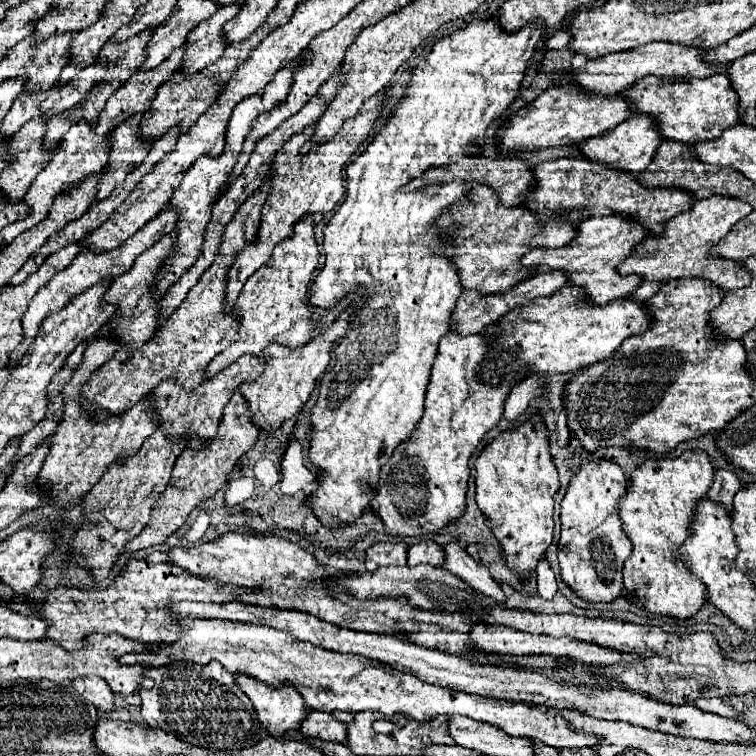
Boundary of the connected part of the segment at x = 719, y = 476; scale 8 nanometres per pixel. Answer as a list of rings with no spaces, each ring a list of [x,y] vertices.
[[[716,470],[716,476],[714,476],[714,484],[708,492],[710,500],[720,504],[722,508],[726,508],[726,512],[732,512],[732,500],[734,500],[734,494],[742,488],[742,482],[738,480],[738,476],[730,470]]]

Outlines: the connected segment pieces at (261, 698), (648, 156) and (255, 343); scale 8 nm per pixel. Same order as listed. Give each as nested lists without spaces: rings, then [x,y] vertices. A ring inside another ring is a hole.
[[[236,676],[236,684],[252,700],[258,720],[270,736],[284,740],[286,732],[300,730],[306,706],[296,688],[266,688],[266,684],[248,676]]]
[[[630,116],[628,120],[618,124],[614,130],[608,130],[600,136],[588,138],[586,142],[578,144],[578,150],[590,162],[600,162],[600,164],[606,164],[608,168],[614,168],[620,172],[638,174],[638,172],[646,170],[646,166],[654,158],[654,152],[660,142],[662,140],[658,140],[658,132],[654,132],[654,128],[650,128],[650,120],[646,120],[646,116]]]
[[[300,220],[296,224],[294,236],[288,242],[284,240],[282,244],[278,244],[270,260],[262,268],[258,268],[258,272],[252,274],[246,286],[242,288],[234,306],[236,318],[240,322],[238,338],[210,362],[206,378],[212,378],[214,374],[222,372],[244,354],[260,356],[270,342],[284,344],[292,350],[310,342],[312,330],[316,328],[316,320],[312,308],[306,306],[306,300],[314,272],[318,268],[319,257],[318,245],[314,240],[314,226],[310,224],[310,220]]]

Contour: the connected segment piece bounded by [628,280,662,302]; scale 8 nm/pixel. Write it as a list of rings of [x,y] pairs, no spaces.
[[[646,280],[636,288],[636,292],[632,292],[628,298],[630,300],[640,300],[640,302],[644,302],[644,300],[648,300],[648,298],[652,298],[658,290],[660,290],[660,286],[662,284],[646,284]]]

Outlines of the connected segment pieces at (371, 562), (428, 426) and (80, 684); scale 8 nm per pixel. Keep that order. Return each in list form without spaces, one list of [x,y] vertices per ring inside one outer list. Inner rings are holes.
[[[404,542],[374,544],[374,548],[370,548],[366,556],[366,570],[374,572],[382,566],[402,566],[406,564],[406,550],[408,546]]]
[[[448,332],[442,338],[426,390],[424,416],[414,436],[402,442],[380,470],[376,514],[388,534],[400,538],[440,534],[442,528],[464,514],[470,478],[468,460],[484,434],[500,422],[504,400],[510,394],[508,380],[498,388],[474,384],[474,368],[484,356],[486,340],[482,340],[482,334],[462,338],[456,332]]]
[[[90,676],[90,678],[78,678],[72,684],[76,688],[76,692],[88,700],[92,706],[96,706],[102,712],[112,712],[116,710],[116,702],[114,702],[114,694],[110,692],[108,684],[102,682],[102,678],[98,676]]]

